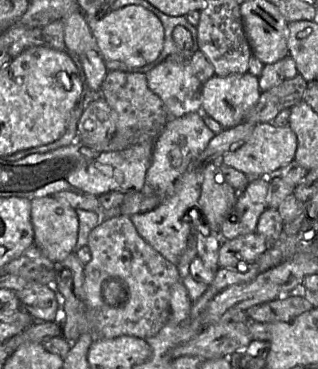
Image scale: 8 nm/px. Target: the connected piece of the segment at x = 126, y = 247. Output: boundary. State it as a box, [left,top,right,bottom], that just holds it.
[83,216,182,339]

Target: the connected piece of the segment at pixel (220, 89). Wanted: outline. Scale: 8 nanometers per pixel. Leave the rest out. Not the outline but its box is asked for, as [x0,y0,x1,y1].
[201,72,261,129]

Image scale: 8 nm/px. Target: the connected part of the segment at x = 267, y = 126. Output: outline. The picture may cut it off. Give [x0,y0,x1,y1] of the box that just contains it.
[220,122,297,178]

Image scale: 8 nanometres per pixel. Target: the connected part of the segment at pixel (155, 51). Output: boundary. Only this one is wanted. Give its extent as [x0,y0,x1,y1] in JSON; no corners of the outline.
[85,5,164,67]

